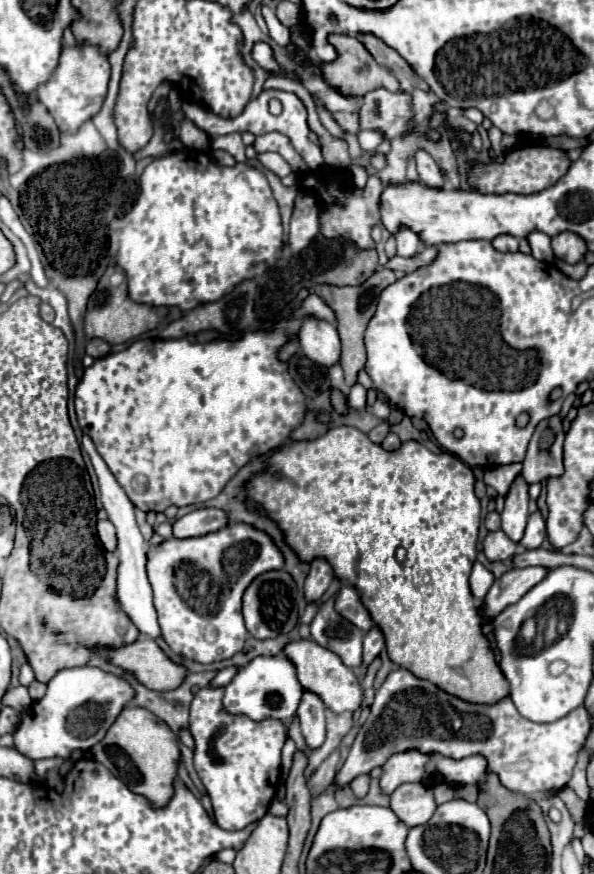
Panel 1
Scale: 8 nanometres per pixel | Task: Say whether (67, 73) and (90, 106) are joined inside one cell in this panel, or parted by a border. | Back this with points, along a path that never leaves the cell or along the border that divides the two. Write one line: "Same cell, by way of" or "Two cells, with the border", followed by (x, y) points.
Same cell, by way of (92, 105)

